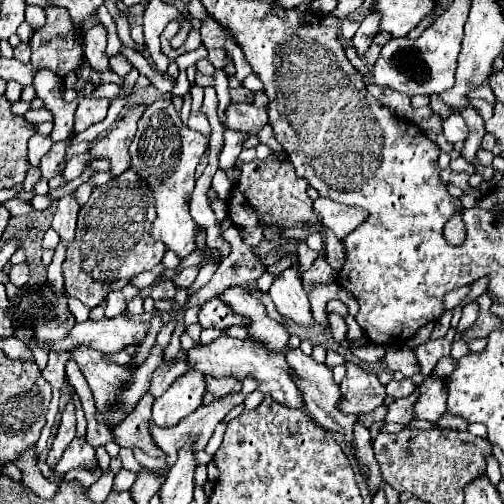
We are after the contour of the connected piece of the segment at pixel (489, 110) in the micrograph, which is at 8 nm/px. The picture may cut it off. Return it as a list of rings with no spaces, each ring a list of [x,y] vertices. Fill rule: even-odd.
[[[469,99],[467,105],[469,105],[469,107],[477,107],[477,109],[479,109],[479,115],[481,115],[485,121],[493,115],[493,103],[487,103],[487,101],[483,101],[483,99]]]

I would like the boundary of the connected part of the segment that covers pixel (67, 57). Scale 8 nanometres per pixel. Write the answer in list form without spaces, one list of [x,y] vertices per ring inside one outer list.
[[[47,7],[45,13],[47,13],[47,23],[43,25],[43,29],[35,31],[35,35],[29,41],[33,51],[31,63],[35,67],[47,67],[55,75],[65,77],[69,71],[75,71],[75,67],[79,65],[79,59],[83,59],[83,43],[73,39],[75,31],[71,31],[71,19],[67,19],[67,11],[59,7]]]

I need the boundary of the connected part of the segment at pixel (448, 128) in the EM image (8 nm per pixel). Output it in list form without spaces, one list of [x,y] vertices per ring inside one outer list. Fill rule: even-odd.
[[[453,113],[443,121],[443,135],[449,143],[457,143],[467,137],[467,125],[459,113]]]

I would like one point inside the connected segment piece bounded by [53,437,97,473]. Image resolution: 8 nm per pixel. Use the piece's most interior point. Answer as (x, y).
(79, 454)

